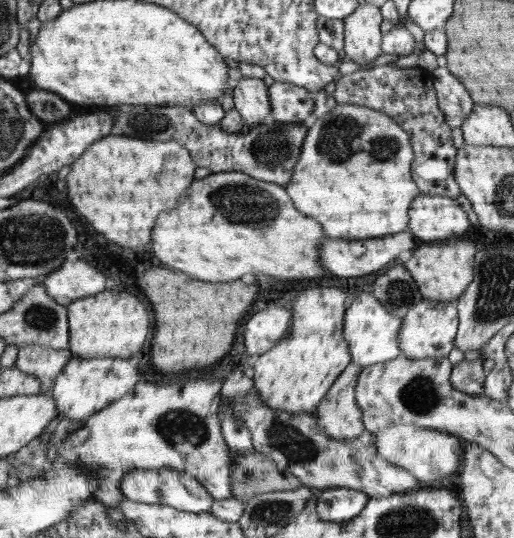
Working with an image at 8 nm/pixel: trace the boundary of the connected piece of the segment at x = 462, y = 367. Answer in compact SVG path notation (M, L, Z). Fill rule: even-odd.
M484 359L460 360L451 371L451 384L458 390L472 395L482 394L485 386Z

